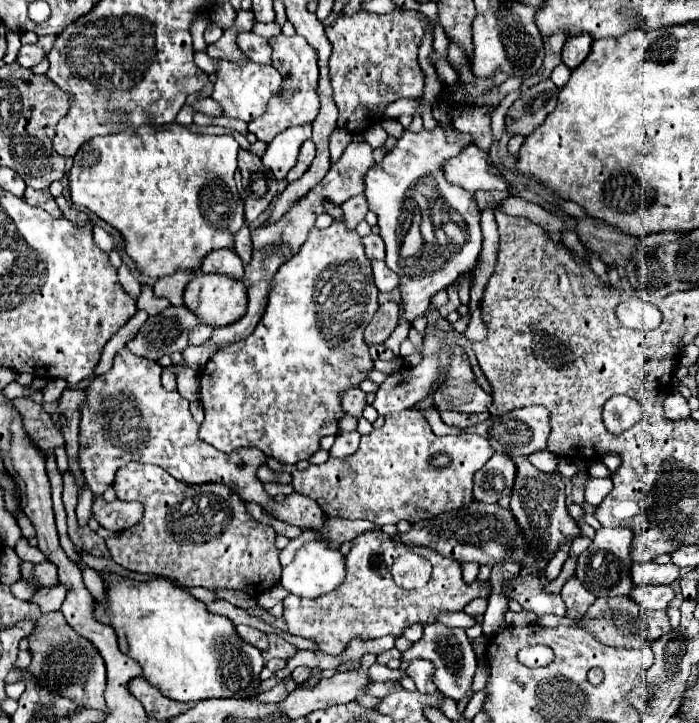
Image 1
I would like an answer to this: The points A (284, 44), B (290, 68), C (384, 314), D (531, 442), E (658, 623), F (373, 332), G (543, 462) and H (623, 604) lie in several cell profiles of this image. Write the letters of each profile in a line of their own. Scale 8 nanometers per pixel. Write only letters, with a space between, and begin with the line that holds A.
A B
C F
D
E H
G

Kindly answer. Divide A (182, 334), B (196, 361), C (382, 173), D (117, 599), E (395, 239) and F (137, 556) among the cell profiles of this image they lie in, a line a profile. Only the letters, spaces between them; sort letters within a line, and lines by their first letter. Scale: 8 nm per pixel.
A
B
C E
D
F

